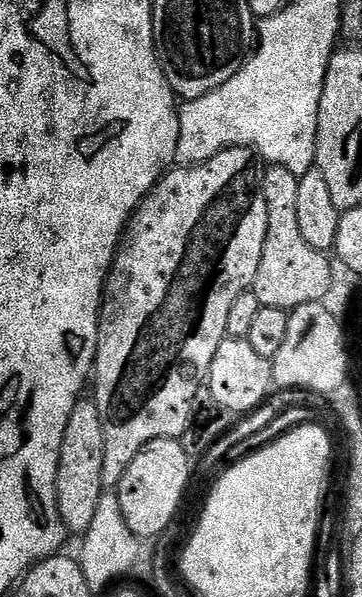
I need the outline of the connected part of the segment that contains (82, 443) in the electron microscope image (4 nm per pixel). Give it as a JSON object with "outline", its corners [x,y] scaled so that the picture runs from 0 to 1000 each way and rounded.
{"outline":[[[254,672],[210,677],[193,695],[193,712],[182,712],[182,732],[171,739],[166,792],[155,814],[155,843],[166,849],[180,884],[213,899],[229,898],[271,859],[271,839],[293,827],[282,806],[282,765],[287,764],[287,700]]]}

